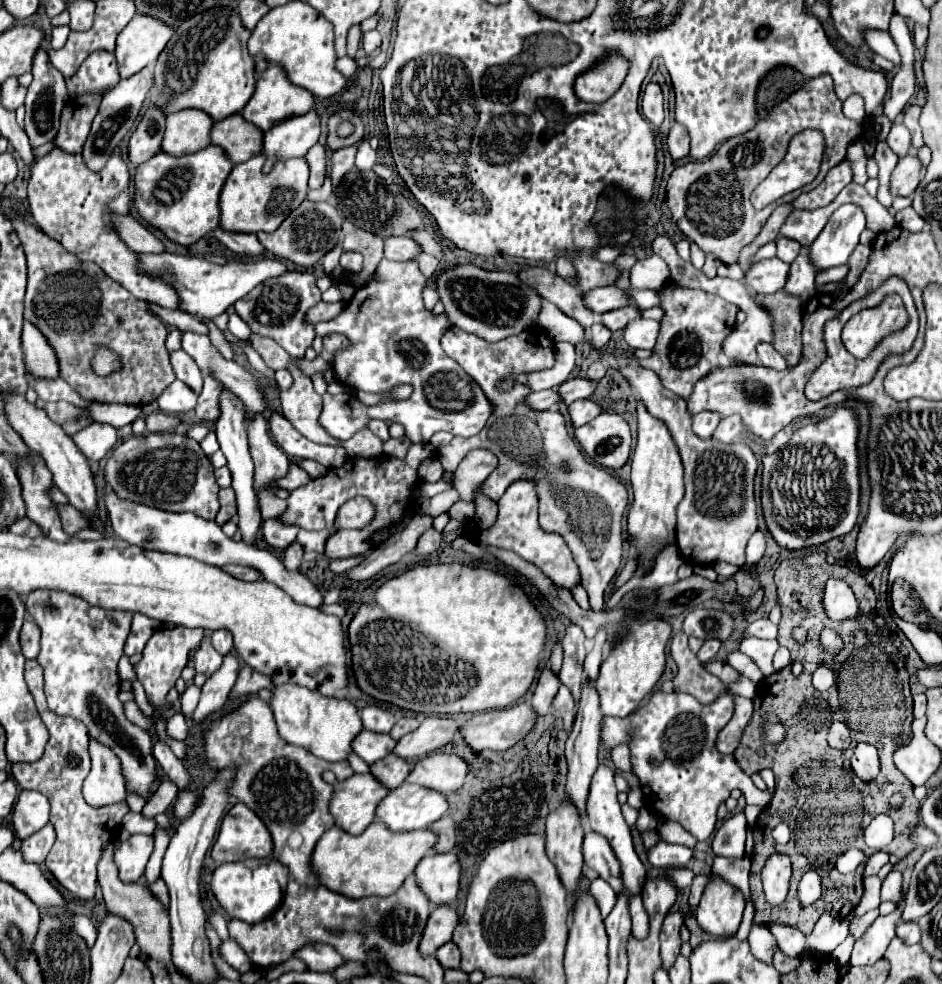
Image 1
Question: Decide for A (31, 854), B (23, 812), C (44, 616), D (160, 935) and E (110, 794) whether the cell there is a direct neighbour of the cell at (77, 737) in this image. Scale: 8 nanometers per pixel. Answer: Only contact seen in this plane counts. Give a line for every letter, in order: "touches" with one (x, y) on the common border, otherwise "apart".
A: touches (54, 840)
B: touches (44, 795)
C: touches (55, 712)
D: touches (99, 861)
E: touches (85, 779)

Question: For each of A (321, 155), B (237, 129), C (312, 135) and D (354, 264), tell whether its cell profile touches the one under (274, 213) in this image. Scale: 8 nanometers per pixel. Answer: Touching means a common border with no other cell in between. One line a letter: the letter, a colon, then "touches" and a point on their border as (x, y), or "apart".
A: touches (309, 172)
B: touches (249, 158)
C: touches (276, 160)
D: apart

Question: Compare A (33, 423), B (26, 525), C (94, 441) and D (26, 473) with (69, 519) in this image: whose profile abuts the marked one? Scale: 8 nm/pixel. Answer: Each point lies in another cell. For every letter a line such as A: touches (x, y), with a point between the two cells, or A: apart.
A: touches (79, 512)
B: apart
C: apart
D: touches (60, 520)

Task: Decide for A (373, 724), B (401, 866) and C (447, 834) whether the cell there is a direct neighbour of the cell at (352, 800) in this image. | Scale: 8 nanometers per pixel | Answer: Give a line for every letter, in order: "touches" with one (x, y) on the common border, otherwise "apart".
A: apart
B: touches (350, 832)
C: apart

